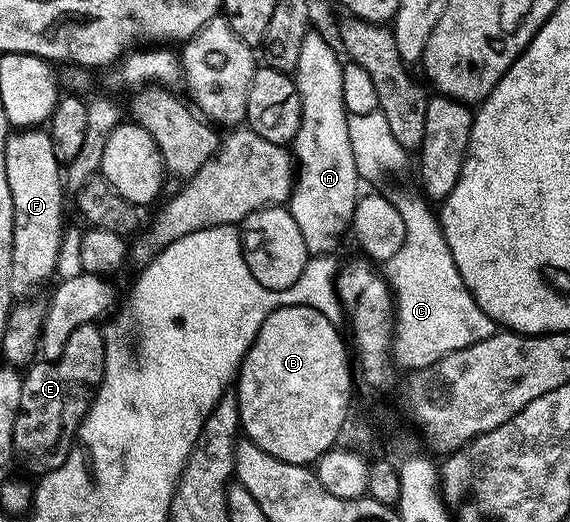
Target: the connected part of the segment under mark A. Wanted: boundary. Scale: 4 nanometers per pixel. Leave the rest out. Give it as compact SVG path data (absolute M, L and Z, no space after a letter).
M315 30L308 31L293 73L300 96L302 118L291 143L297 171L287 209L297 223L307 253L311 256L330 255L336 251L338 237L346 228L348 231L361 194L361 177L349 139L344 75L344 67L332 46Z

